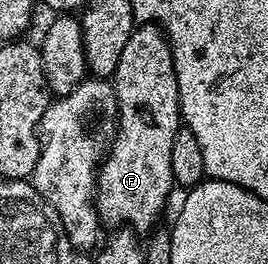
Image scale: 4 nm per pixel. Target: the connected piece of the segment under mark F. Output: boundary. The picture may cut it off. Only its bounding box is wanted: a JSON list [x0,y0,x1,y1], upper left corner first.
[95,23,181,233]

